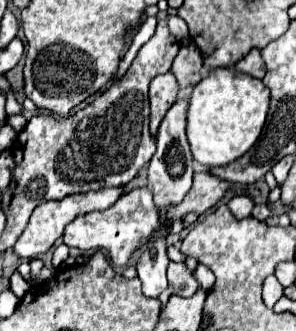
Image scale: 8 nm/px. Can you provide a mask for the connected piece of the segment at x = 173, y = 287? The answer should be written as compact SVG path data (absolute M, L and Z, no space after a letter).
M170 262L170 266L168 266L168 288L160 294L158 299L163 307L172 294L190 292L190 296L192 296L198 288L200 288L200 284L198 284L196 276L192 274L192 270L188 270L188 266L184 262L180 262L180 264Z

